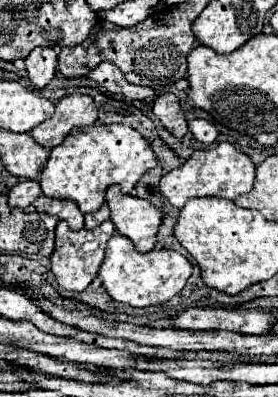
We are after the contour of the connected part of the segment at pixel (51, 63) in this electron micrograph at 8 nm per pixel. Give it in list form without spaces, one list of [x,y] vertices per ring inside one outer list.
[[[35,48],[27,58],[27,74],[33,86],[43,88],[57,72],[57,54],[53,48]]]

